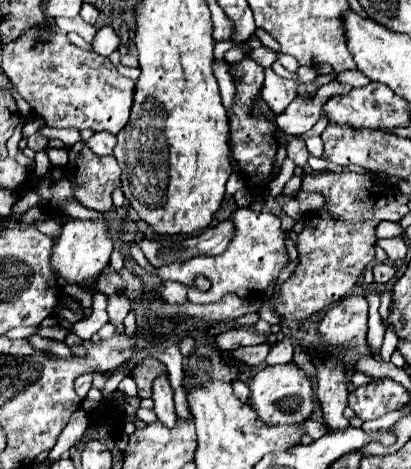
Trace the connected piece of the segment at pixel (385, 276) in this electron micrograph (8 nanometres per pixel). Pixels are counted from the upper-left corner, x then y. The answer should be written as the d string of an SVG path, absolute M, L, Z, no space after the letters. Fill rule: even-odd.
M375 264L373 266L373 276L375 276L375 282L387 284L395 276L395 270L389 264Z

